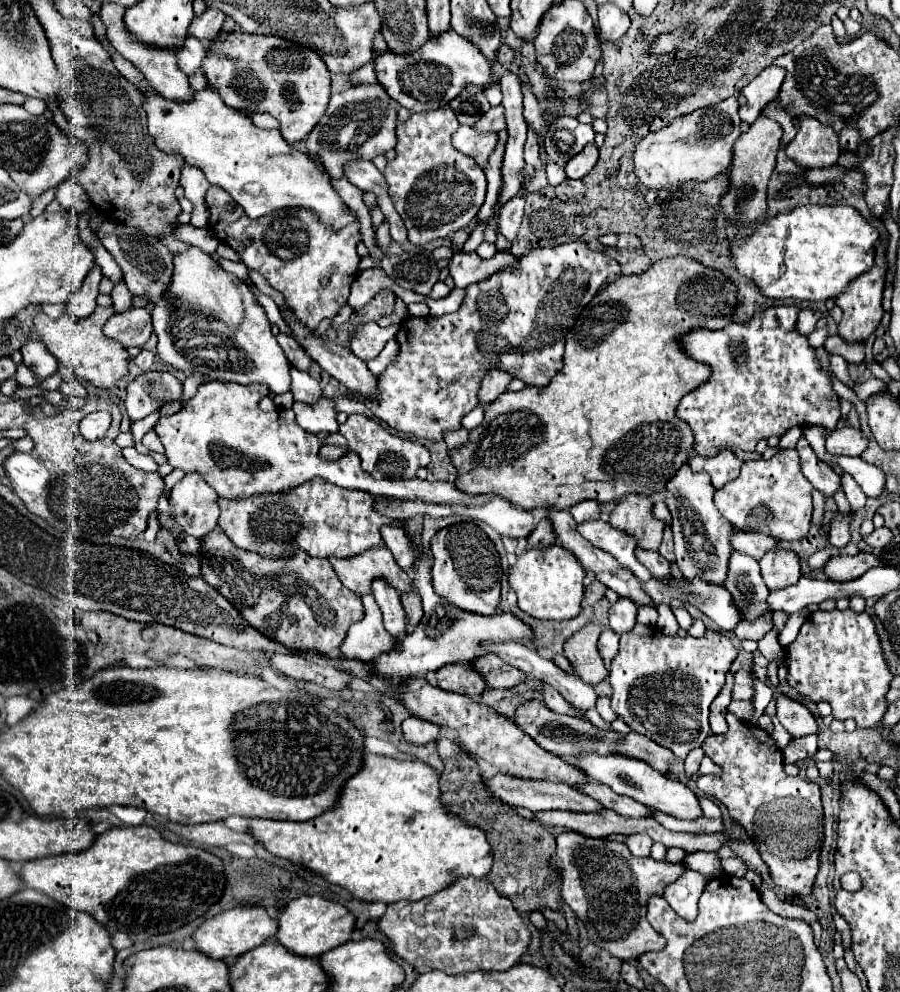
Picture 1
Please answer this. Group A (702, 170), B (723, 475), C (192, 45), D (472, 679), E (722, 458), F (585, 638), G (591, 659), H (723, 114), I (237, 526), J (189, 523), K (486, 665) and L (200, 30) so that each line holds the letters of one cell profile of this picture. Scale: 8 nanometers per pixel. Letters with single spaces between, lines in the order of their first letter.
A H
B E
C
D
F G
I
J
K
L

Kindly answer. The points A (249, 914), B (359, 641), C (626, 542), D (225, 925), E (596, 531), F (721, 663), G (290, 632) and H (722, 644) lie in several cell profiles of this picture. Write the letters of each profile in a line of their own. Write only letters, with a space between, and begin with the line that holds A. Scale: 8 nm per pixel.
A D
B
C E
F H
G

